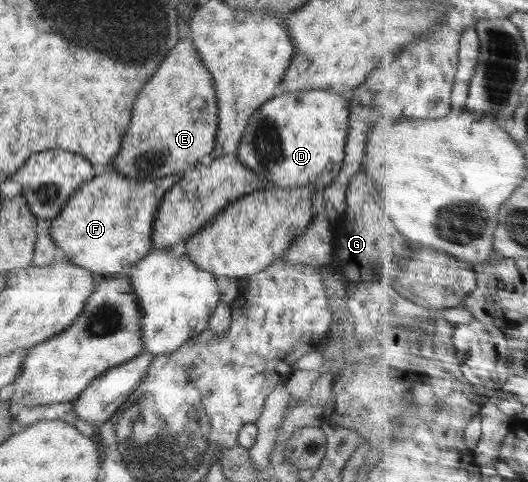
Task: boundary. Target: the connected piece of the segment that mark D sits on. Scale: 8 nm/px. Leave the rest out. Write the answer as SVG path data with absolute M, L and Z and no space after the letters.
M309 90L283 92L273 97L250 116L236 157L262 179L263 188L307 186L315 191L328 189L343 167L352 117L349 96Z

